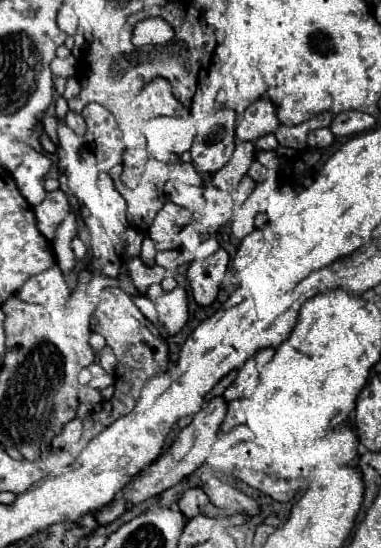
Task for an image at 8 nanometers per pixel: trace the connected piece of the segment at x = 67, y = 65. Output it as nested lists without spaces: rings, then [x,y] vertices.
[[[68,56],[68,58],[54,58],[50,62],[50,70],[54,76],[64,76],[70,78],[76,74],[76,58]]]

